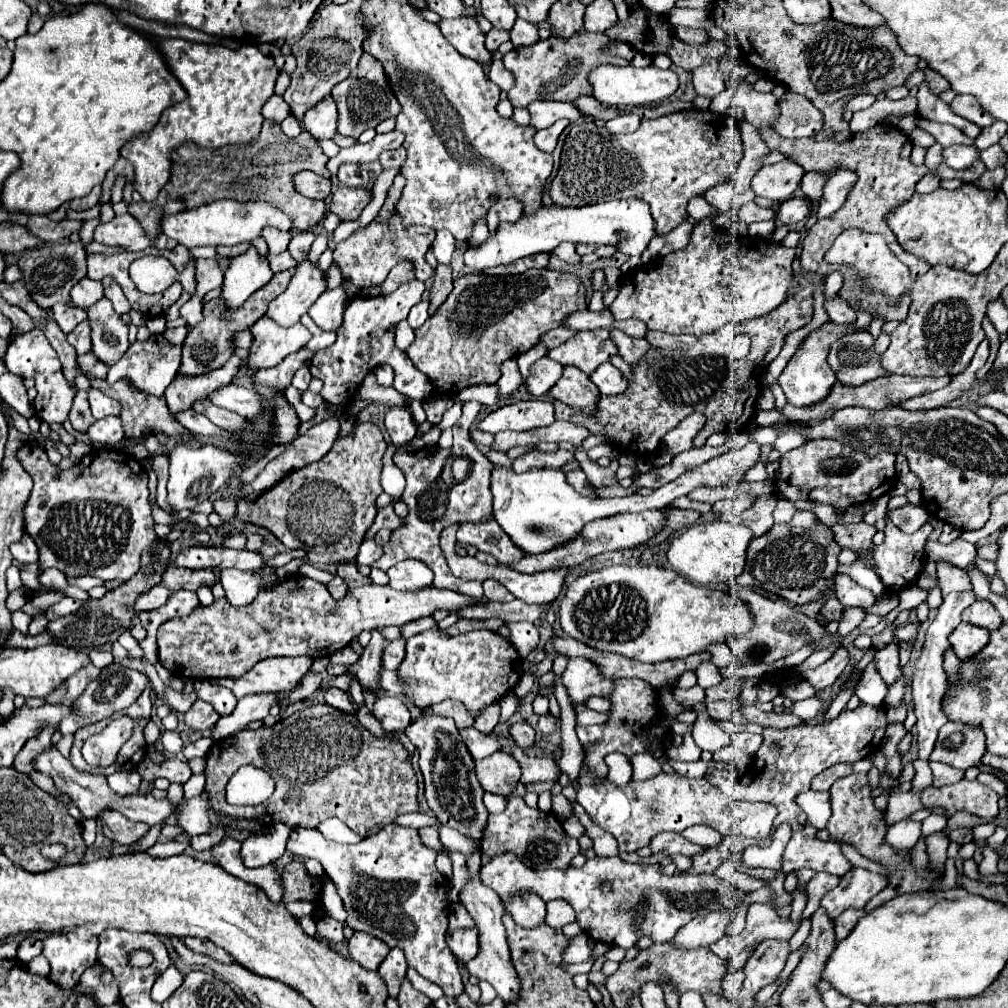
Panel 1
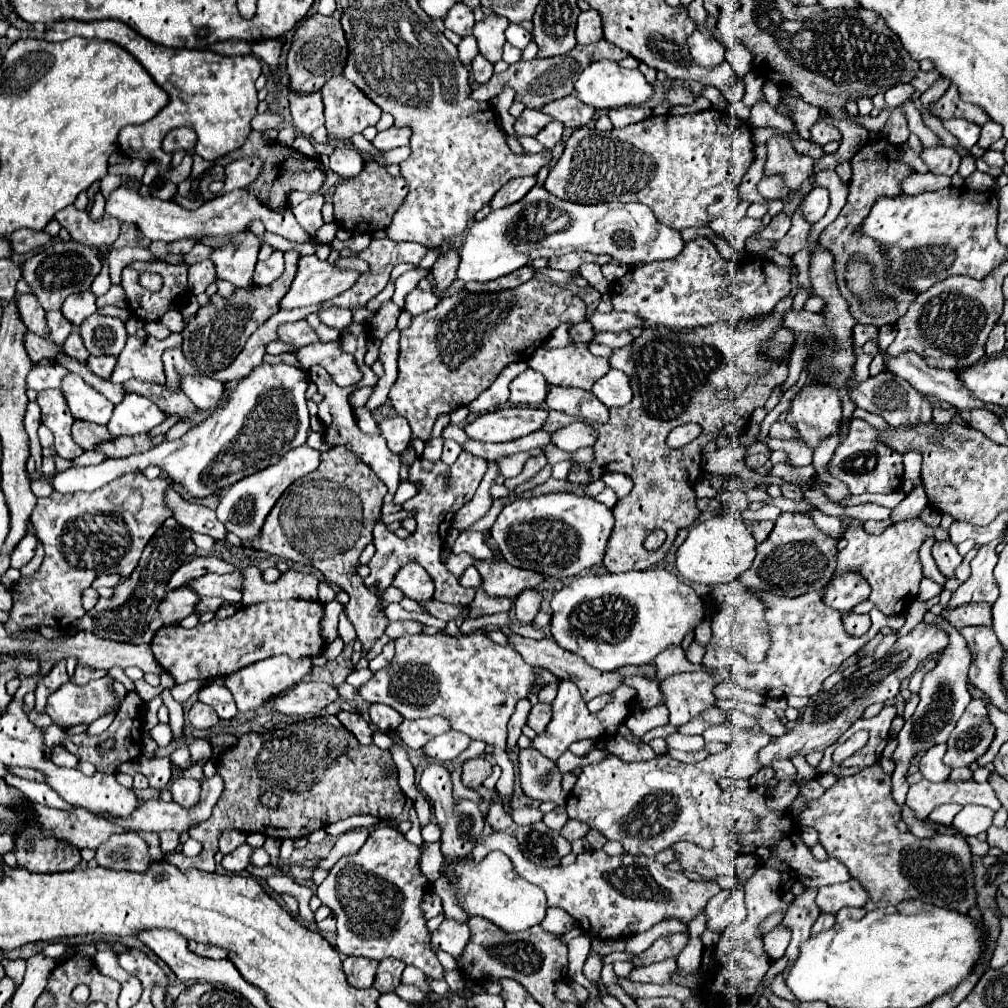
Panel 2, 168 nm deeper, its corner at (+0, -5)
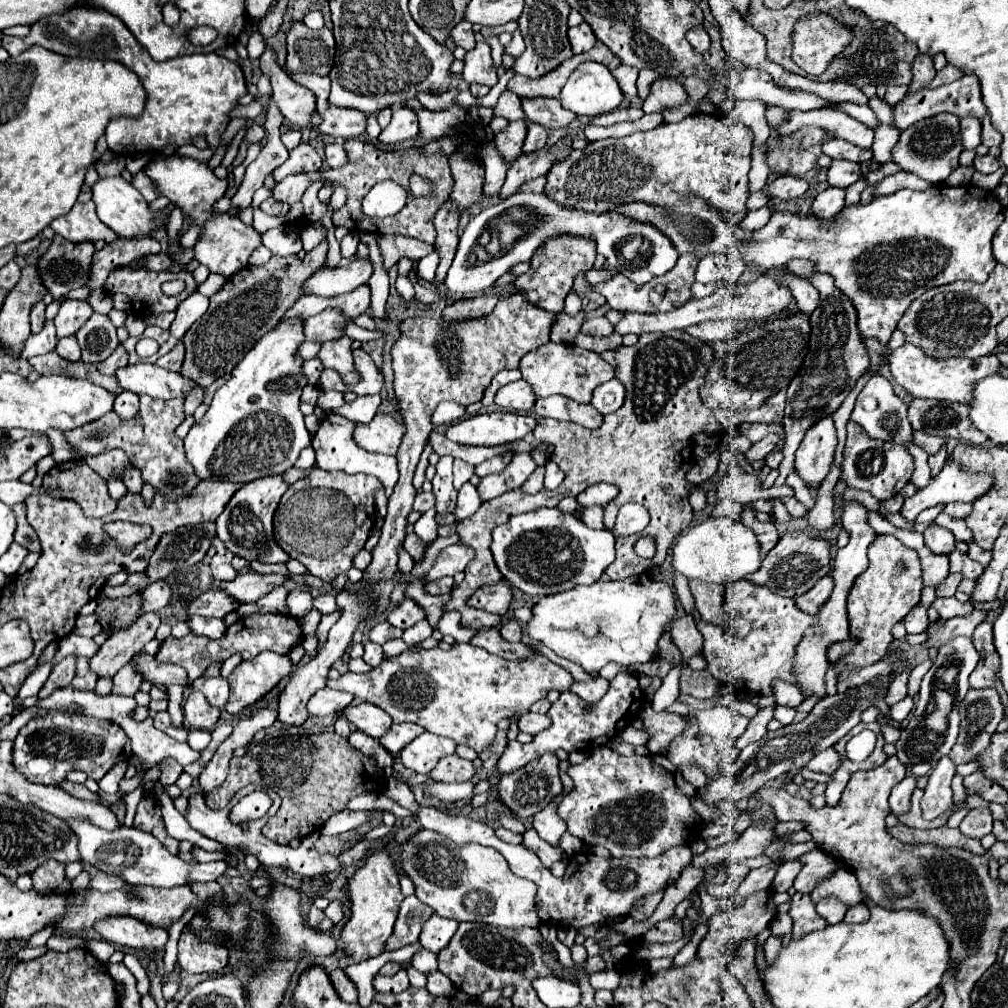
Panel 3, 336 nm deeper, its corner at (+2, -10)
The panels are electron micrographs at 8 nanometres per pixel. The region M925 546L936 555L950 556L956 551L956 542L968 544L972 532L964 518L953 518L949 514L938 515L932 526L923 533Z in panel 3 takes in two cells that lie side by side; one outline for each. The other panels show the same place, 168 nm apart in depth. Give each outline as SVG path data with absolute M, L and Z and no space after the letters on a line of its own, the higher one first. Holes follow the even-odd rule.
M942 512L935 519L934 524L948 529L949 532L953 534L956 542L964 542L965 544L968 544L973 537L971 529L964 523L964 518L953 518L950 517L949 514L943 514Z
M932 524L923 533L925 546L936 555L950 556L956 551L956 539L948 529Z

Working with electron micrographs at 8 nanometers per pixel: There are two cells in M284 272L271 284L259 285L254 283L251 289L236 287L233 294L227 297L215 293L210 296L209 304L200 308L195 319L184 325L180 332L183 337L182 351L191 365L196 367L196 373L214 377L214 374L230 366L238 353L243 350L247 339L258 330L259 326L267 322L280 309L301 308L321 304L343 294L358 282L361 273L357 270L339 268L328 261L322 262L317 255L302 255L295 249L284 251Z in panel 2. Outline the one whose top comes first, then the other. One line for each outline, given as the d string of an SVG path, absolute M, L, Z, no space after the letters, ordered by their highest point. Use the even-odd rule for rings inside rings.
M295 249L284 251L284 272L271 284L254 283L251 289L236 287L233 294L225 298L217 293L210 296L211 302L200 308L195 319L184 325L180 332L183 337L183 354L188 362L196 367L196 373L214 377L215 373L230 366L255 330L279 312L280 302L285 294L289 293L291 283L295 279L301 256Z
M302 255L289 293L280 302L280 309L313 306L332 300L352 288L360 277L357 270L322 262L317 255Z

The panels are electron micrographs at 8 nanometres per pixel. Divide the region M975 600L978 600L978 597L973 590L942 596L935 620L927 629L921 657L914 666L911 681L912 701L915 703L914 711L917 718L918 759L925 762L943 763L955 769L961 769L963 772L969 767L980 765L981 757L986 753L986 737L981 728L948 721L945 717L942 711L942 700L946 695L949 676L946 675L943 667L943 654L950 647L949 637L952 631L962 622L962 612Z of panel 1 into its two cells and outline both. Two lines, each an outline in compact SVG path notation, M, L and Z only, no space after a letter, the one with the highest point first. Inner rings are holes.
M973 590L964 593L954 592L942 596L941 606L938 608L939 611L937 611L935 620L932 621L927 629L921 657L919 657L914 666L911 689L913 690L912 701L915 703L914 711L917 718L918 759L925 760L925 762L928 762L929 755L934 749L939 729L942 729L943 725L948 722L942 711L942 700L946 695L947 680L949 678L943 667L943 654L950 647L949 637L952 631L962 622L962 612L969 605L973 604L975 600L978 600L978 597L976 597Z
M948 721L943 725L942 729L939 729L938 737L936 738L934 749L929 755L928 762L943 763L965 772L969 767L979 766L984 753L986 753L986 737L981 728Z

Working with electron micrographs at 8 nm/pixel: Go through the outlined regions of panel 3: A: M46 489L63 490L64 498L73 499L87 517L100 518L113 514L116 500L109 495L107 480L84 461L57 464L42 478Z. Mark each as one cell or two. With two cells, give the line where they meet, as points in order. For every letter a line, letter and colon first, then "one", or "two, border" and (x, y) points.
A: one

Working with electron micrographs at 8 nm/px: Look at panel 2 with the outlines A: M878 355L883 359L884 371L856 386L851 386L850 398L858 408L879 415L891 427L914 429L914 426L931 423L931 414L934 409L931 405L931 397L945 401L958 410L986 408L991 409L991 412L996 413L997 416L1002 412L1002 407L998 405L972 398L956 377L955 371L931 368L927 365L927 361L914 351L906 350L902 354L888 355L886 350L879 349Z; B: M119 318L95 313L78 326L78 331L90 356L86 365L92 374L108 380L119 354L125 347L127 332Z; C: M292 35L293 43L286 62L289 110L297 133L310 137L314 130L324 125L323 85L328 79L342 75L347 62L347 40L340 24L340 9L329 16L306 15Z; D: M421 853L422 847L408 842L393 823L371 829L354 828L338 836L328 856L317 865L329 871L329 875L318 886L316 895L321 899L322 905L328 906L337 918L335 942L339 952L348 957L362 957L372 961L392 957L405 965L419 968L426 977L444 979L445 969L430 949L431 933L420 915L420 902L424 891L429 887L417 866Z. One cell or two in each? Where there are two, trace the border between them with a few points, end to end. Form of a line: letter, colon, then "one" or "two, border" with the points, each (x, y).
A: two, border (884, 371), (891, 371), (906, 379), (920, 392), (930, 397)
B: two, border (90, 355), (112, 354), (117, 356)
C: two, border (288, 89), (301, 92), (318, 90), (320, 92)
D: two, border (369, 829), (364, 843), (358, 850), (341, 857), (329, 871)

